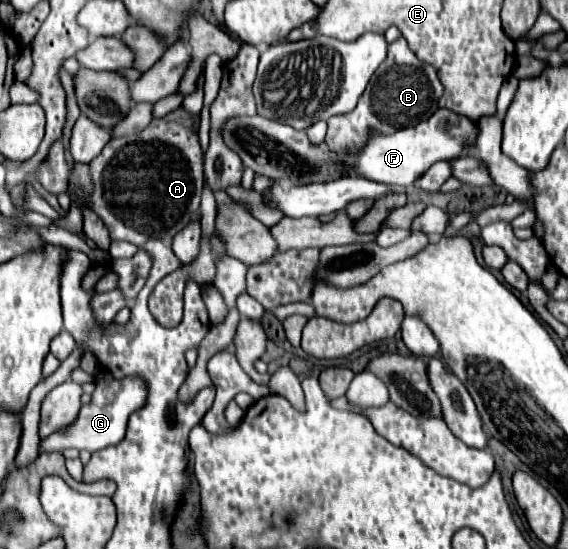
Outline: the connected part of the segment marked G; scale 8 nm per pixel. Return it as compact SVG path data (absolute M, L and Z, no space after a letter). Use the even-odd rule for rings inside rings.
M127 377L123 381L117 379L95 379L95 391L91 393L91 403L83 405L77 419L69 425L69 427L61 427L59 431L51 433L49 437L41 439L39 443L39 453L47 453L47 451L65 451L69 447L75 449L87 449L87 451L99 451L103 447L109 445L117 445L123 435L125 435L125 427L127 427L127 419L129 415L141 407L145 399L145 387L141 385L141 379L133 379Z

